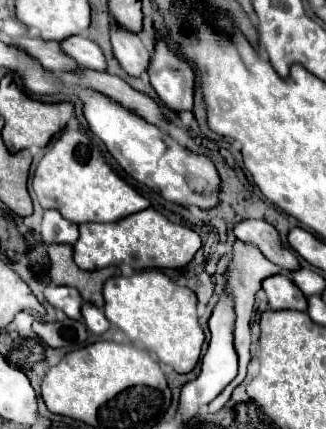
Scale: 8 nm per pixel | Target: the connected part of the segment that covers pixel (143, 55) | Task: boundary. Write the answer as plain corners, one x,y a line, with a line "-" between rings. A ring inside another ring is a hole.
110,20
110,40
114,56
130,76
140,76
146,72
146,66
150,62
150,52
146,50
136,32
130,32
122,28
118,22

